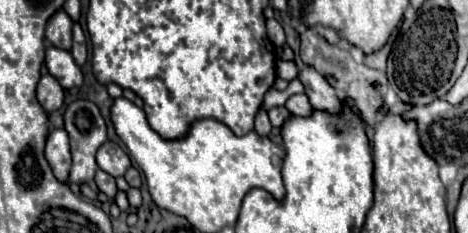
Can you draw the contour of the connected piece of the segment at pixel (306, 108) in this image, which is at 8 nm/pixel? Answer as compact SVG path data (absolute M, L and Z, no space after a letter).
M295 94L295 96L291 96L291 98L287 100L285 108L287 108L291 114L295 114L295 116L311 116L313 110L315 110L313 104L309 102L309 98L307 98L305 94Z

